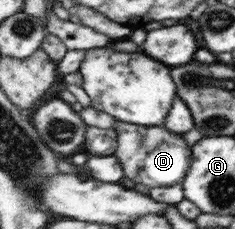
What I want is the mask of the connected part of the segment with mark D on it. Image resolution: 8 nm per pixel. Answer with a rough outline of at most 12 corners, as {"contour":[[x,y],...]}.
{"contour":[[115,119],[123,176],[172,186],[189,172],[189,146],[165,126]]}

